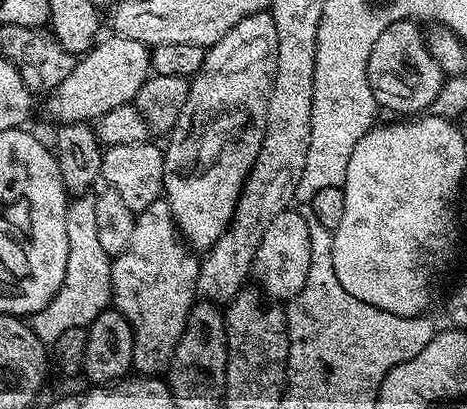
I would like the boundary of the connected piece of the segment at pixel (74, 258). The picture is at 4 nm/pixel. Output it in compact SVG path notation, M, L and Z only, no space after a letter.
M78 196L67 205L68 220L68 268L64 268L64 280L52 296L50 303L39 314L29 315L32 332L40 340L53 344L68 328L88 327L100 312L108 309L112 302L110 292L111 255L104 252L96 228L96 200L93 196Z

